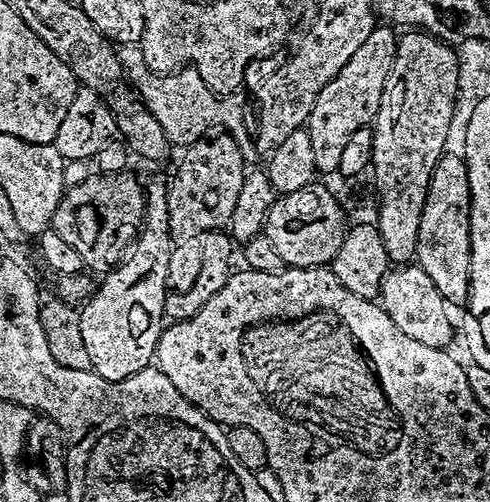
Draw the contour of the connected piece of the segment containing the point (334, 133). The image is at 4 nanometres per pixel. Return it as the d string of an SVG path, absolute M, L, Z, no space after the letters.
M378 26L367 34L363 46L351 54L347 66L323 86L319 98L309 115L308 129L311 142L315 146L315 162L318 173L337 172L339 160L343 158L343 148L347 146L351 134L355 130L372 125L377 119L377 111L383 102L383 90L387 86L387 74L391 74L391 66L395 62L398 33L392 27Z

